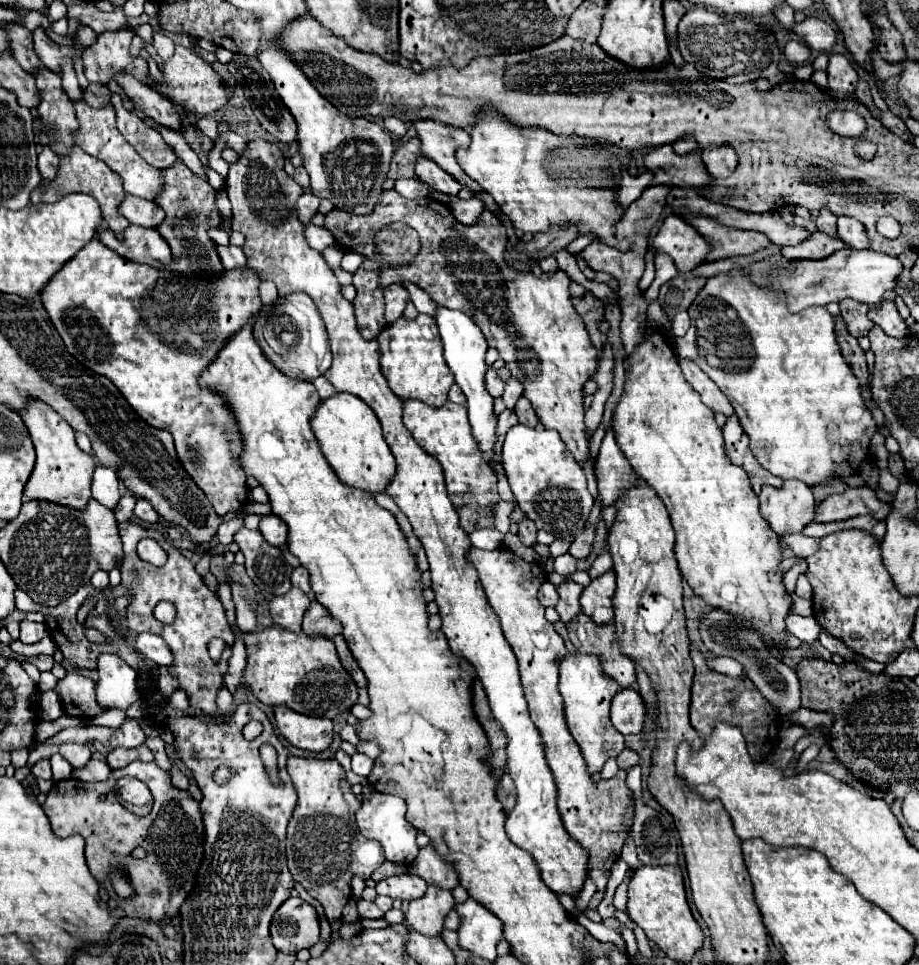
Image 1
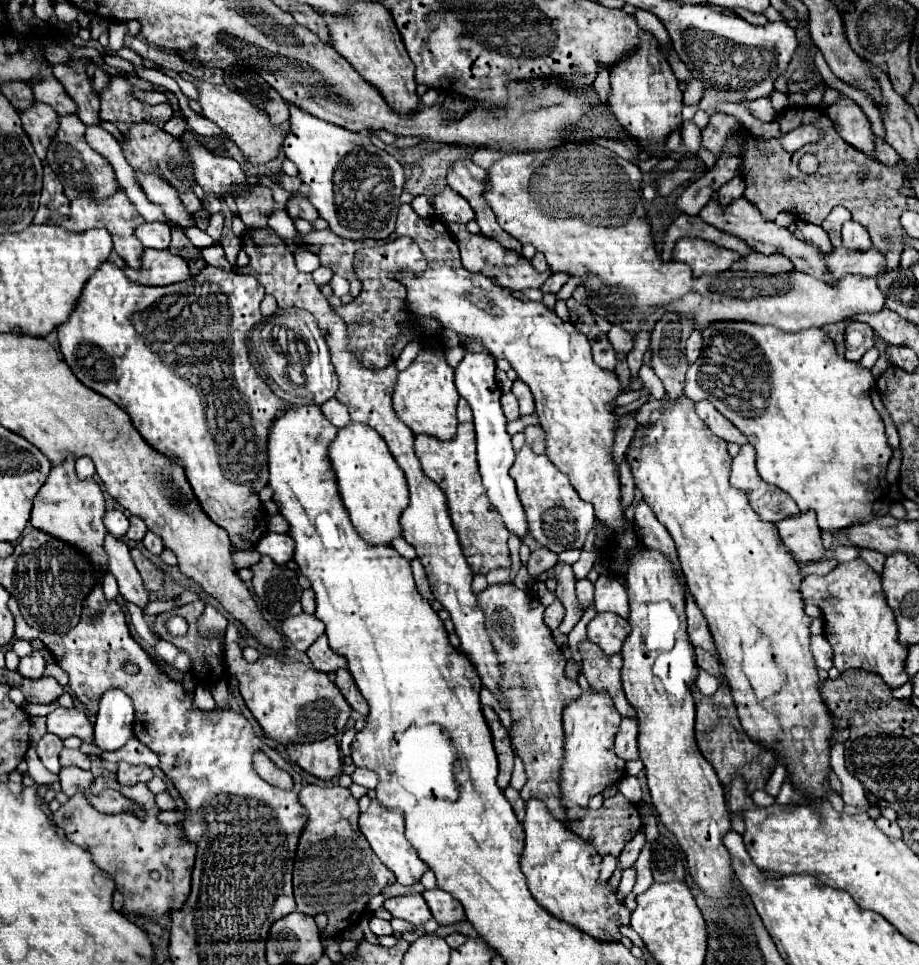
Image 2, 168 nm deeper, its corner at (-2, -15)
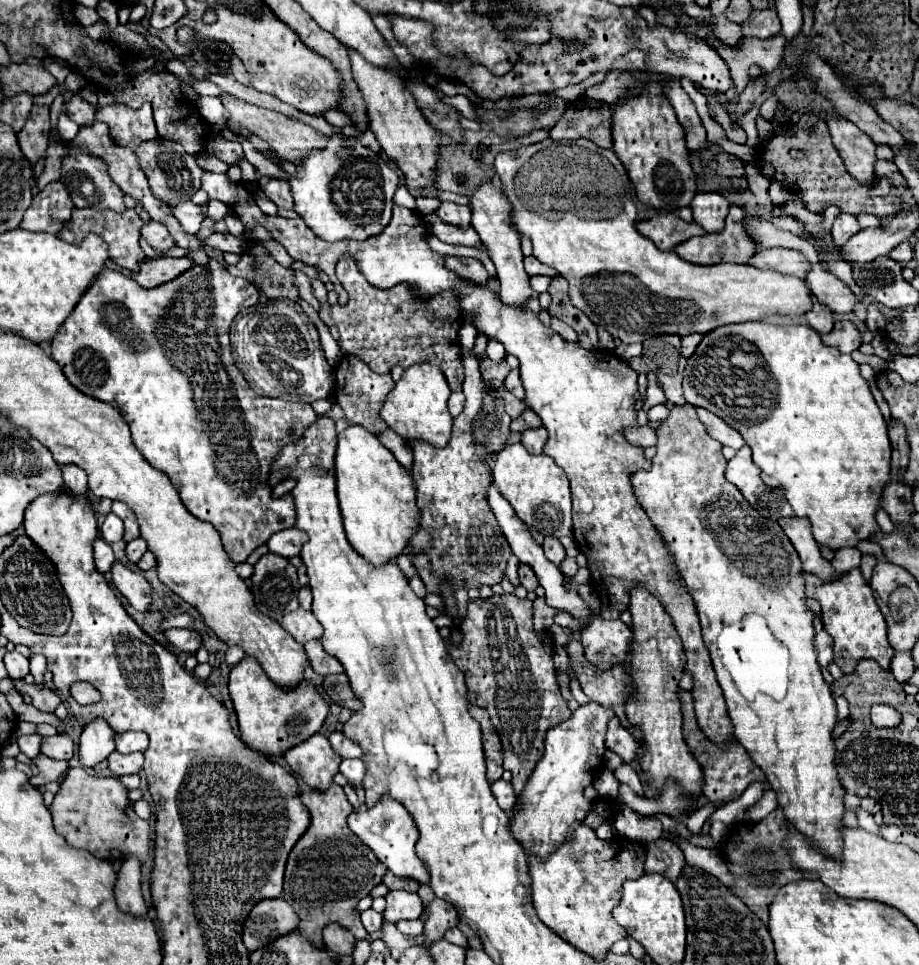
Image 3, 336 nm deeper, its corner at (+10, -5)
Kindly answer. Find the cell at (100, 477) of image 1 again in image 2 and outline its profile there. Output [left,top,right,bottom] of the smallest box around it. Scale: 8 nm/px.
[104,512,128,540]

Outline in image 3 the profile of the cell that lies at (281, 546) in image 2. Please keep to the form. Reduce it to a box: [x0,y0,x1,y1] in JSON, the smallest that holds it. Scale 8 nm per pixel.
[266,528,306,558]

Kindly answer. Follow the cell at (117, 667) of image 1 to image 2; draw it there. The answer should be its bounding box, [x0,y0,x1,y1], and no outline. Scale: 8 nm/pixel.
[94,690,134,750]

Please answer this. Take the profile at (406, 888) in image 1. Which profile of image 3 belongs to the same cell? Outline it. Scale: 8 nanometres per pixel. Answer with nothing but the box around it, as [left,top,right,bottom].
[384,890,424,922]

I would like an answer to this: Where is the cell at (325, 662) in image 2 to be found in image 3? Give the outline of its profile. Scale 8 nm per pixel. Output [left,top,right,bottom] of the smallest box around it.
[304,640,344,676]

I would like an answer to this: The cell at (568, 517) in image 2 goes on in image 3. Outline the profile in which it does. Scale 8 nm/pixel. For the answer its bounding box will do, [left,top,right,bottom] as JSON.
[492,442,572,538]

